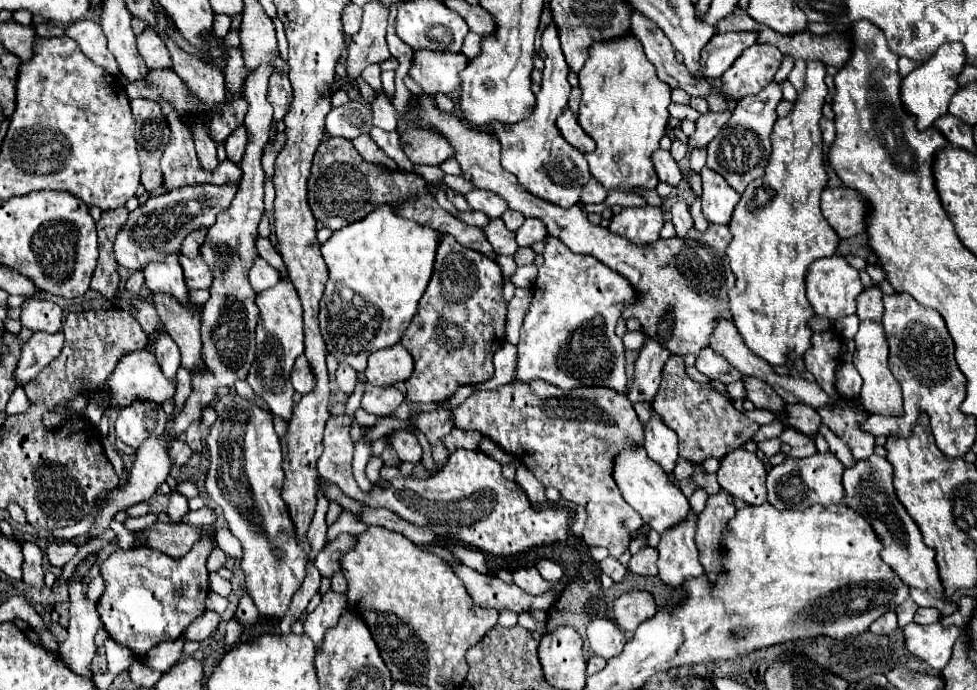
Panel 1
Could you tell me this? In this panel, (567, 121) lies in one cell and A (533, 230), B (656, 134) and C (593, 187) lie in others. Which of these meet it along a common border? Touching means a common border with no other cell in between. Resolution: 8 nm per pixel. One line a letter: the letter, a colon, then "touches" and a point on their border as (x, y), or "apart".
A: apart
B: touches (586, 133)
C: apart

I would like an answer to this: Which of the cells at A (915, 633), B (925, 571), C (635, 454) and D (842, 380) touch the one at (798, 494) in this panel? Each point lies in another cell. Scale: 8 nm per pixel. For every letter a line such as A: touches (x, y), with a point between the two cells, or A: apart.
A: apart
B: touches (842, 485)
C: apart
D: apart

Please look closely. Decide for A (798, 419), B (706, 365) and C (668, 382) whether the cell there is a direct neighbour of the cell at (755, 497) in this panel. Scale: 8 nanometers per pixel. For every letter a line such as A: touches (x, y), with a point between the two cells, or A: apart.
A: apart
B: apart
C: touches (731, 451)

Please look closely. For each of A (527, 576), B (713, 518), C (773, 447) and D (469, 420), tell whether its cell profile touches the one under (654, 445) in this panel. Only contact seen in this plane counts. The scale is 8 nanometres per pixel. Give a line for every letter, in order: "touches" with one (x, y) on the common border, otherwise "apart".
A: apart
B: apart
C: apart
D: touches (643, 434)

